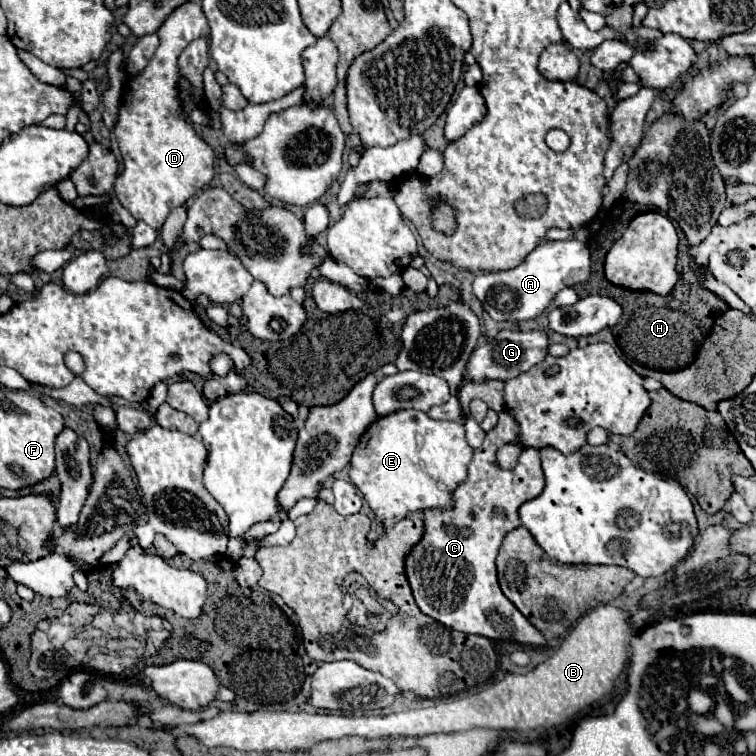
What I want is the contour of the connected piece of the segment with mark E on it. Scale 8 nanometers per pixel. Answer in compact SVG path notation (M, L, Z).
M398 410L394 414L378 418L364 432L350 462L350 480L358 486L368 506L376 512L376 518L384 526L392 526L400 518L406 518L410 512L418 512L424 508L440 508L440 506L450 508L452 506L450 494L468 476L470 458L472 458L472 448L466 442L462 422L434 420L418 410Z

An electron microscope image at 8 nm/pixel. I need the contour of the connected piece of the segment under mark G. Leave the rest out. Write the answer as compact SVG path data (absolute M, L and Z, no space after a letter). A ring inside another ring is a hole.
M500 330L496 338L490 338L486 344L478 346L468 364L464 378L468 382L484 382L484 380L510 380L520 376L522 372L530 370L534 364L542 362L548 354L548 336L546 332L532 330L532 332L514 332L514 330Z

